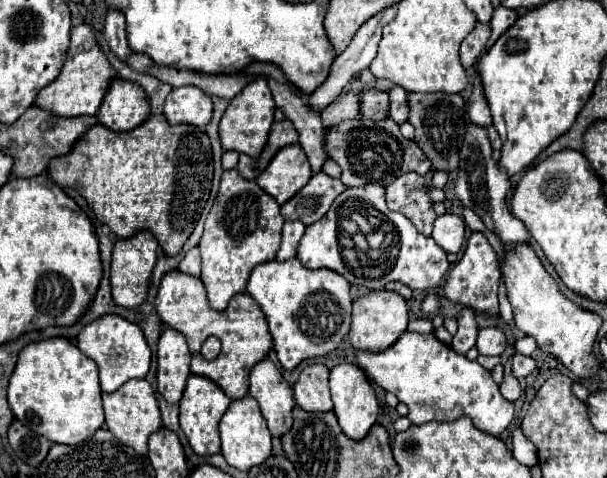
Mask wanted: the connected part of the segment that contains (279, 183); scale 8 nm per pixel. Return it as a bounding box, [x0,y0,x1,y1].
[255,144,313,204]

